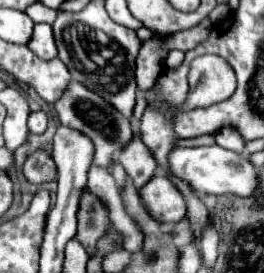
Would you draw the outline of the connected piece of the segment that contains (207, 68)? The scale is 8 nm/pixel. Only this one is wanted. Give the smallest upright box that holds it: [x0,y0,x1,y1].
[183,56,235,110]

